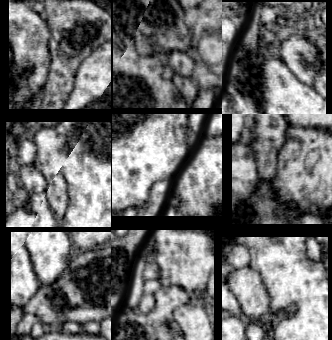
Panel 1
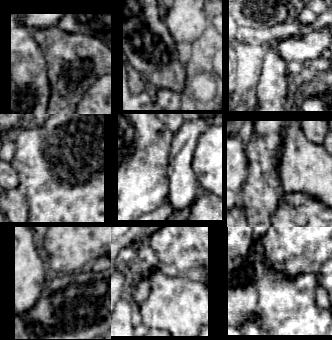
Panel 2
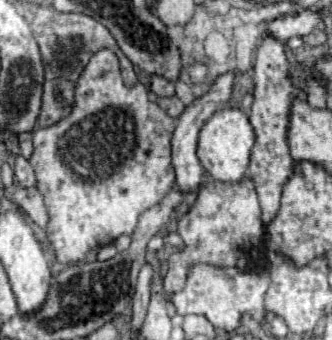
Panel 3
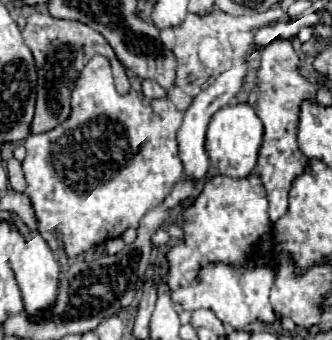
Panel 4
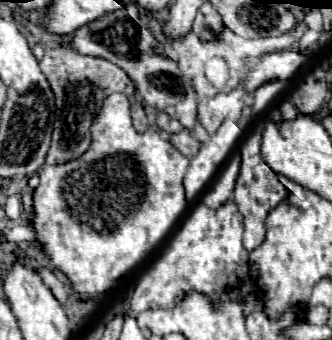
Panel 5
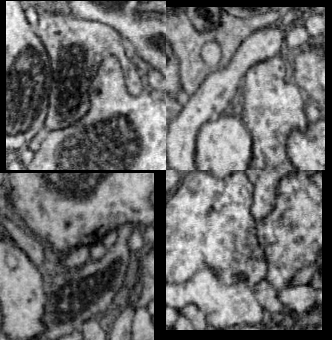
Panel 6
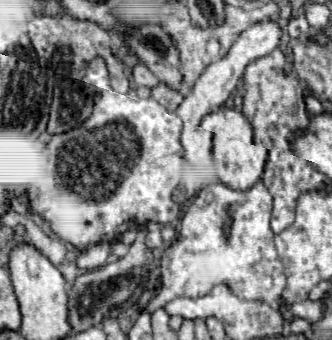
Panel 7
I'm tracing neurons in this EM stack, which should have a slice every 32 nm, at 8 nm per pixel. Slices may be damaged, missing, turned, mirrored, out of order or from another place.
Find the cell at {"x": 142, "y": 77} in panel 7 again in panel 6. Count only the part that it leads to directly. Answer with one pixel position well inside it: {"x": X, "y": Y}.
{"x": 157, "y": 80}

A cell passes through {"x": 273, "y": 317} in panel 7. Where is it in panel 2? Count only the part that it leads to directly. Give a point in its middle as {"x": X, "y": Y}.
{"x": 180, "y": 306}

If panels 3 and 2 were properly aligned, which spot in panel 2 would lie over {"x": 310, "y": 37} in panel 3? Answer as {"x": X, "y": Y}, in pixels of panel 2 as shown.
{"x": 314, "y": 62}

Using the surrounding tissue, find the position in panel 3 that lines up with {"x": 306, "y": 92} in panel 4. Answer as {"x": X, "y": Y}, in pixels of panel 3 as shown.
{"x": 299, "y": 97}

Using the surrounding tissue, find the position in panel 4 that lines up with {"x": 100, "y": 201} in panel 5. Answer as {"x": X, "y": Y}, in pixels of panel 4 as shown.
{"x": 83, "y": 167}

